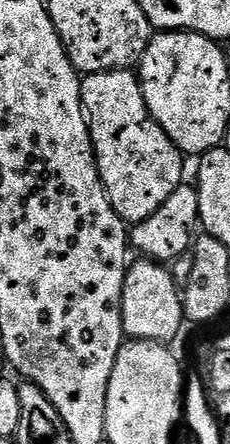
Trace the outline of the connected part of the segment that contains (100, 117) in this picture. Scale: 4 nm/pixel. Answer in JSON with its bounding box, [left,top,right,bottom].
[81,68,184,225]

